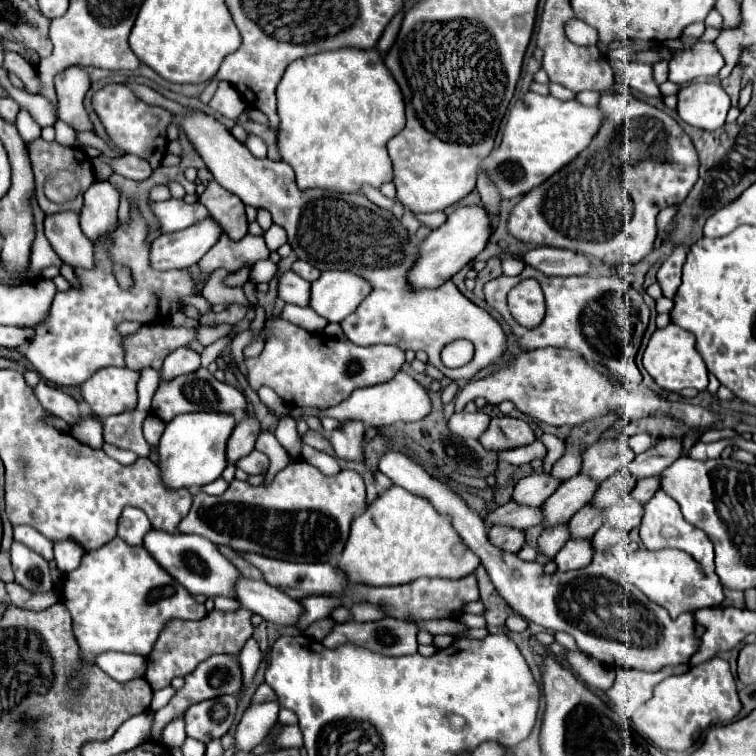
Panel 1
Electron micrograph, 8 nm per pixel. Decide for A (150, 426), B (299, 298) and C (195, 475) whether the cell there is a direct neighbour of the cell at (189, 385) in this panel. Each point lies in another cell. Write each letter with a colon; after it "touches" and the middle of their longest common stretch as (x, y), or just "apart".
A: touches (158, 417)
B: apart
C: touches (202, 410)

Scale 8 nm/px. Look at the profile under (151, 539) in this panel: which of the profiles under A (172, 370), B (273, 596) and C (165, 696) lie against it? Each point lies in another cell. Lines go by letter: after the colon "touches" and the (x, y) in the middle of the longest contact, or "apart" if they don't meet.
A: apart
B: touches (234, 585)
C: apart

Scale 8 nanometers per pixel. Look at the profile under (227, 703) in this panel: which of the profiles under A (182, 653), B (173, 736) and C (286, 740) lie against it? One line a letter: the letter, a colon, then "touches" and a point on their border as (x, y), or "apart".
A: apart
B: touches (184, 727)
C: apart

